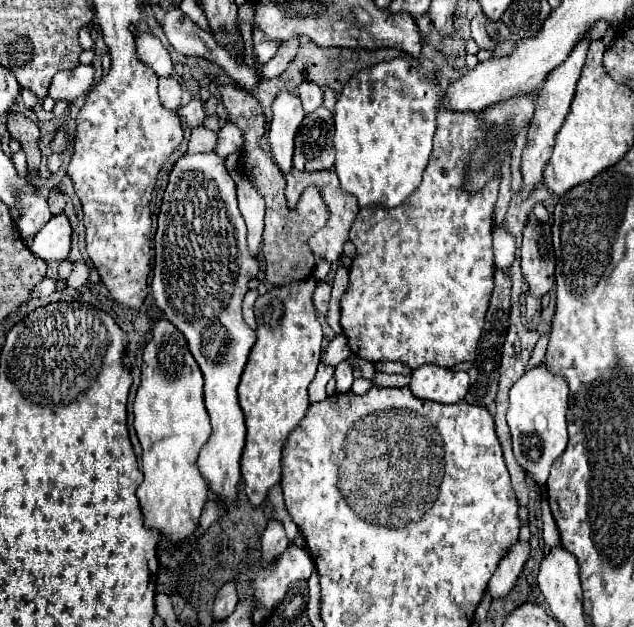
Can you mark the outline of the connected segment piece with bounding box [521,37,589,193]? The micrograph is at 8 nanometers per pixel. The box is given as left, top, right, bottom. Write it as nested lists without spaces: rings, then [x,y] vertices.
[[[585,37],[585,41],[581,41],[581,45],[577,45],[577,49],[573,49],[573,53],[569,53],[569,61],[563,61],[557,69],[553,69],[543,87],[541,87],[541,101],[537,101],[537,113],[531,119],[531,127],[529,127],[529,135],[527,135],[527,147],[523,149],[523,159],[521,159],[521,173],[523,173],[523,193],[531,193],[533,187],[543,179],[543,167],[549,161],[549,155],[553,151],[555,145],[555,135],[559,133],[567,113],[569,113],[569,105],[573,101],[575,95],[575,85],[579,81],[583,63],[585,63],[585,55],[589,49],[589,37]]]

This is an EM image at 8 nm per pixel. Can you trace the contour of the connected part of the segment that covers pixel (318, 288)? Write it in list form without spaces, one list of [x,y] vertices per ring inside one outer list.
[[[317,283],[315,285],[315,291],[313,291],[313,301],[315,301],[315,309],[317,309],[319,315],[325,315],[327,313],[329,297],[331,297],[331,285]]]

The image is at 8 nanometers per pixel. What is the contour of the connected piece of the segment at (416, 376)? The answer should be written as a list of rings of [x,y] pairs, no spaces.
[[[421,365],[413,371],[411,391],[415,397],[437,403],[457,403],[469,391],[469,375],[465,371],[451,371],[439,365]]]

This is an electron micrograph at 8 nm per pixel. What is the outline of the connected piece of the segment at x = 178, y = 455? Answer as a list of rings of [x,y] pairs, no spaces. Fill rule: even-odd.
[[[167,319],[153,325],[151,341],[143,349],[141,385],[133,413],[133,425],[143,447],[141,469],[145,479],[137,489],[143,523],[147,529],[157,531],[161,541],[167,539],[167,547],[173,549],[197,531],[209,495],[209,483],[197,469],[197,457],[211,435],[211,423],[203,405],[201,369],[189,353],[183,333]]]

